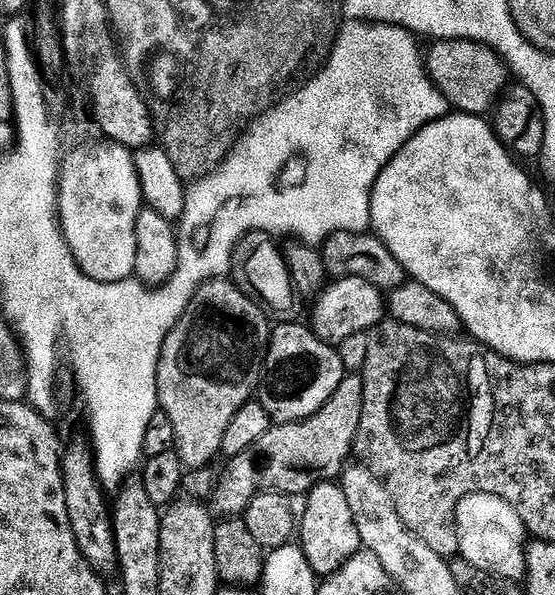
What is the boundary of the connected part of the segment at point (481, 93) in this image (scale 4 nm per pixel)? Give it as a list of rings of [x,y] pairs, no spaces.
[[[441,39],[430,44],[425,64],[428,76],[456,112],[486,116],[509,86],[509,68],[492,47],[468,39]]]

